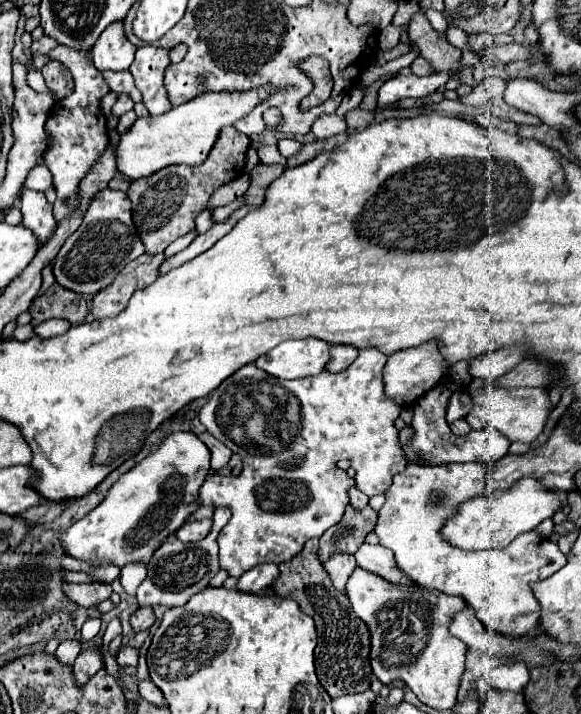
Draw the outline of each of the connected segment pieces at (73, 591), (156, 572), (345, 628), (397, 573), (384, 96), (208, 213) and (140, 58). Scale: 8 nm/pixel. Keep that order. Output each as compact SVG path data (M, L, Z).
M91 582L91 584L67 584L63 586L69 600L73 600L79 606L97 606L99 602L107 600L111 596L111 584L107 582Z
M217 508L213 514L213 526L211 532L199 540L199 542L179 542L177 538L167 538L159 550L151 556L151 562L147 564L147 576L137 588L137 600L139 606L157 606L163 604L167 608L183 606L193 594L201 592L209 586L211 578L219 572L219 530L229 522L231 512L229 508Z
M310 539L303 550L291 558L291 562L283 562L279 566L281 576L271 586L275 594L283 598L295 598L297 604L305 614L309 614L315 620L317 626L317 648L315 648L315 668L317 678L323 684L323 688L329 692L331 698L347 696L347 694L359 694L365 692L371 684L371 666L369 666L369 630L363 620L359 620L349 604L349 598L335 590L331 584L329 574L317 560L319 540Z
M363 544L359 546L359 550L355 552L355 560L357 560L357 566L363 568L363 570L369 570L373 574L379 574L383 576L385 580L393 582L393 584L413 584L395 564L395 558L391 554L391 550L383 548L381 544Z
M433 72L425 78L419 78L415 74L409 74L409 76L397 74L379 88L377 104L385 106L385 104L393 104L401 98L425 98L425 96L433 94L437 88L445 86L447 80L449 80L447 72Z
M203 210L199 216L197 216L197 220L195 220L195 224L197 224L197 234L203 234L203 232L207 232L213 224L215 224L215 220L213 220L213 210Z
M143 46L137 50L137 56L129 68L129 72L135 78L135 84L143 96L143 104L149 110L149 114L165 114L173 108L171 100L167 98L163 74L169 66L169 50L157 48L157 46Z

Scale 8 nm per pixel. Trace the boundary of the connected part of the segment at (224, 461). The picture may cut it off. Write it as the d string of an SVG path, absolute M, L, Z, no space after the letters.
M209 432L199 434L199 438L201 438L201 440L207 444L207 448L211 450L211 468L213 468L213 470L225 468L225 466L229 464L229 460L231 460L233 452L231 452L223 442L219 442L217 438L213 438Z

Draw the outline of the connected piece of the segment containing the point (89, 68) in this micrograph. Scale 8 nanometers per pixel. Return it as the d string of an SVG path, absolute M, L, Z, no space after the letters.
M57 46L49 52L49 58L63 62L75 78L75 92L53 106L51 116L45 124L47 134L53 136L53 146L45 152L45 164L53 174L53 184L57 192L53 214L57 220L63 220L67 218L67 214L71 214L71 210L75 210L75 202L79 202L79 182L83 180L83 174L87 174L87 170L95 166L99 154L103 154L105 146L109 144L107 118L99 110L99 98L109 92L109 86L103 80L101 72L87 60L83 52L71 50L67 46Z

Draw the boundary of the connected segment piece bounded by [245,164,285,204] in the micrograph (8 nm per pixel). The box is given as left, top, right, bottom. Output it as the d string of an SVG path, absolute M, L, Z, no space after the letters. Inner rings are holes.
M259 164L255 166L255 170L251 172L251 188L247 190L245 198L247 198L247 204L261 204L263 196L265 196L265 190L267 186L279 178L283 174L283 166L281 164Z

